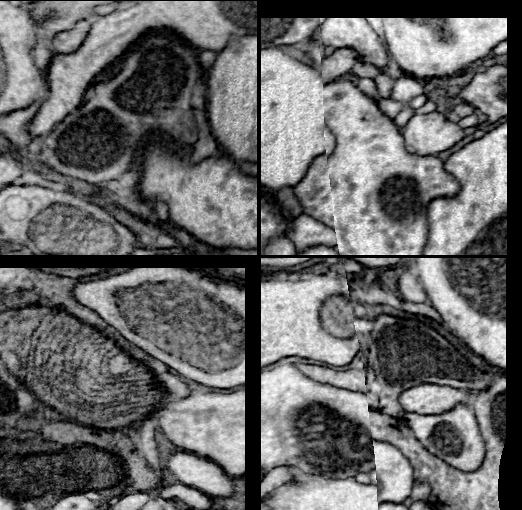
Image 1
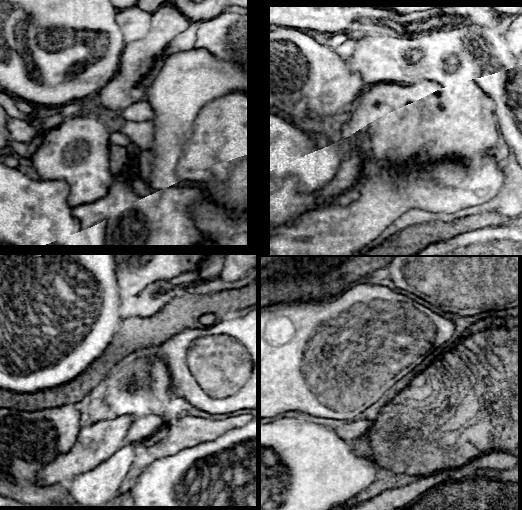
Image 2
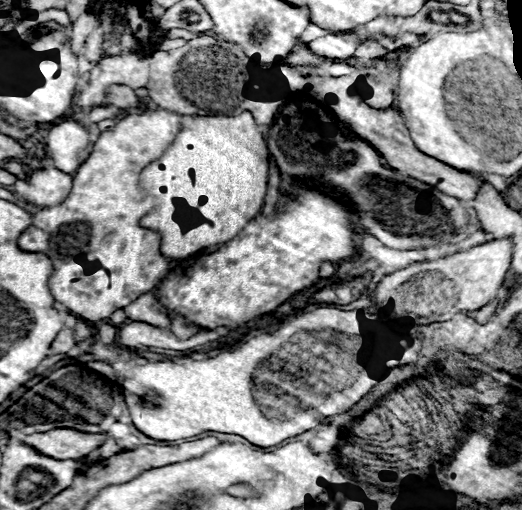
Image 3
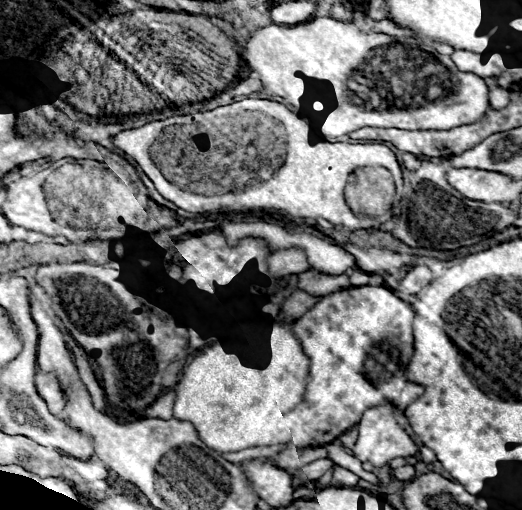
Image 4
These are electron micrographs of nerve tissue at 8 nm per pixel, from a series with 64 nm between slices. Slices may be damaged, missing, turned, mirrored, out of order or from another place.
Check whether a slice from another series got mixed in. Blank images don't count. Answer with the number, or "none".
none

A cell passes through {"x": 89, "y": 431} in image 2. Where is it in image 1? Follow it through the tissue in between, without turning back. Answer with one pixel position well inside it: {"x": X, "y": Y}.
{"x": 437, "y": 400}

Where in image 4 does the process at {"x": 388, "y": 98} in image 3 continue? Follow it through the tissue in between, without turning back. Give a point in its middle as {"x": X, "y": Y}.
{"x": 47, "y": 384}

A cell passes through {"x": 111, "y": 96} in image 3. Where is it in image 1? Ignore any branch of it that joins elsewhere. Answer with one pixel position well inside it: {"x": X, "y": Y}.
{"x": 332, "y": 69}

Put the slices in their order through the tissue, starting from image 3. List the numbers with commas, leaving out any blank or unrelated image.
3, 1, 4, 2

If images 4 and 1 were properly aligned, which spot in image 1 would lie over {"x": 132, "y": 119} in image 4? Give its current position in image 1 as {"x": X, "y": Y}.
{"x": 89, "y": 313}

